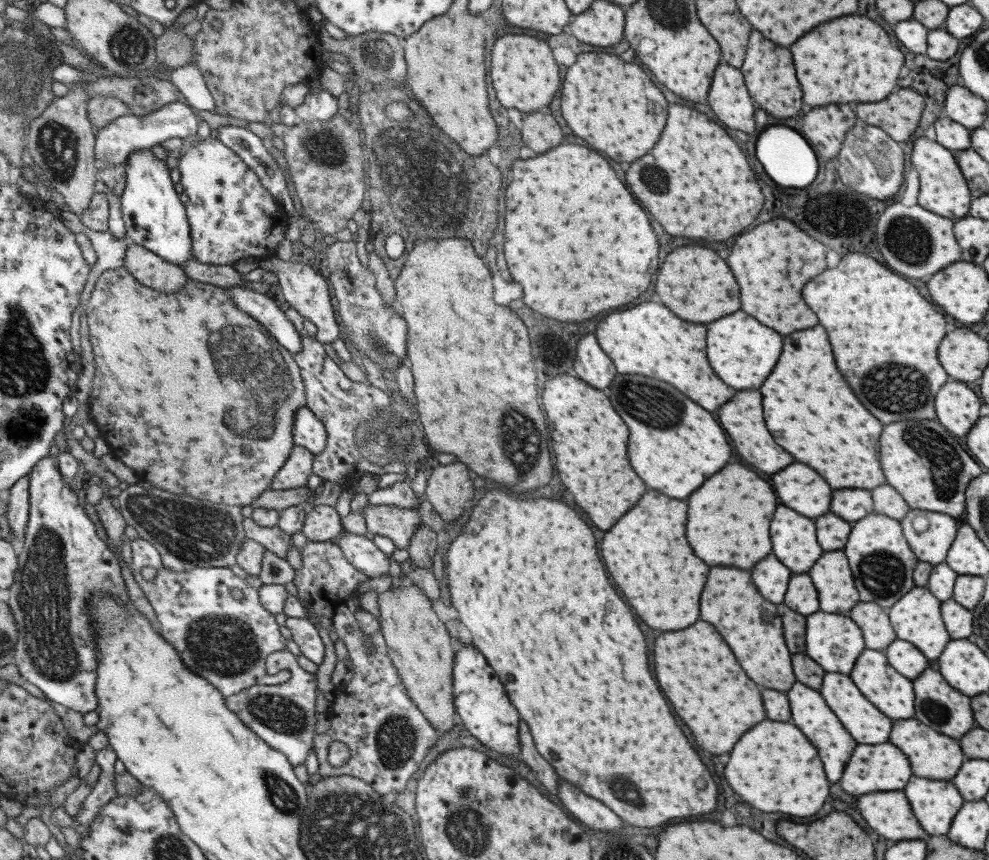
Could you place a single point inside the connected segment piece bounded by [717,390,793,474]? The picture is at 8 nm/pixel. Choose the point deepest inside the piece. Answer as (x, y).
(741, 419)

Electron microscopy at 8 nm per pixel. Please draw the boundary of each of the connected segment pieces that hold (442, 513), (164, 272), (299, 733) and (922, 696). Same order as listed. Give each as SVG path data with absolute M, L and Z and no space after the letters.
M455 462L428 470L423 498L429 501L442 520L455 520L465 510L472 496L469 470L463 464Z
M130 240L125 267L148 287L171 293L183 290L188 276L183 267L170 263L150 249Z
M291 656L289 670L293 676L283 684L255 685L226 697L226 704L242 717L243 723L257 733L269 745L279 749L294 766L306 762L313 748L315 728L317 728L317 679L315 673L307 672L299 666L296 656Z
M923 670L912 680L912 689L915 694L915 718L933 728L939 734L951 736L951 738L959 738L963 736L967 730L973 728L973 716L971 716L971 708L969 708L969 698L955 692L945 681L939 672L935 670Z

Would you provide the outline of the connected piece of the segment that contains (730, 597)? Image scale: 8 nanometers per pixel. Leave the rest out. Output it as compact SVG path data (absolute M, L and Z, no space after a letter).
M711 568L707 574L705 588L699 600L699 618L715 626L715 630L723 636L731 652L735 654L739 666L745 670L747 678L751 678L757 686L773 688L773 690L789 690L793 680L789 652L781 634L781 620L777 616L775 604L763 600L747 570L737 568Z

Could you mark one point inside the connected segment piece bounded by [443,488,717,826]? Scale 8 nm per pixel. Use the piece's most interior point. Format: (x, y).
(524, 576)

